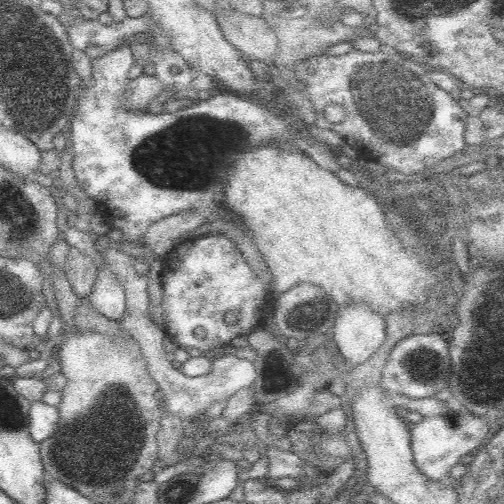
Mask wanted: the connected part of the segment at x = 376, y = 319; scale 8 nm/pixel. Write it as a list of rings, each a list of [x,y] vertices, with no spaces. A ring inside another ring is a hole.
[[[350,304],[338,310],[332,344],[346,358],[346,368],[356,368],[384,344],[386,338],[386,318],[366,304]]]

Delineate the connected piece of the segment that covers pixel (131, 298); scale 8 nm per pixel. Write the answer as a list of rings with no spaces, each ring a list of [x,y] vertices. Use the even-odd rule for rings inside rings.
[[[112,242],[110,246],[102,248],[104,252],[104,260],[108,262],[108,266],[112,268],[112,272],[116,274],[116,278],[120,280],[120,284],[126,290],[126,312],[128,316],[120,318],[122,328],[140,344],[142,348],[142,356],[146,358],[148,364],[148,372],[150,376],[156,380],[158,384],[158,392],[162,392],[162,402],[164,402],[164,410],[166,414],[170,414],[172,418],[184,420],[186,424],[196,422],[200,416],[204,416],[214,404],[226,404],[226,400],[230,400],[230,396],[234,396],[238,390],[248,388],[256,382],[258,372],[256,366],[250,360],[238,358],[234,354],[224,354],[220,358],[216,358],[212,362],[212,368],[208,374],[204,376],[186,376],[180,370],[172,368],[172,362],[166,358],[166,348],[164,348],[164,336],[168,336],[168,332],[164,328],[160,328],[152,318],[150,318],[150,296],[148,296],[148,280],[146,276],[140,276],[136,266],[134,266],[134,254],[130,252],[128,246],[116,244]]]

